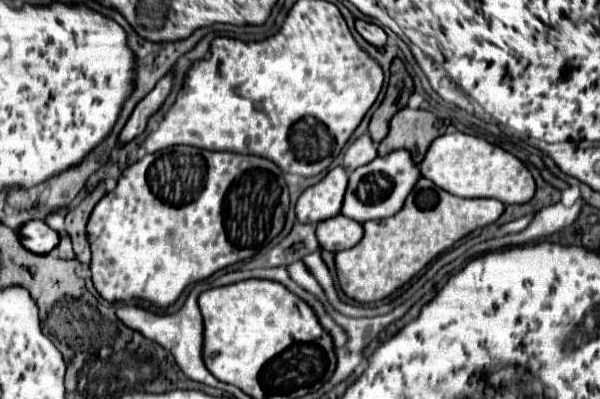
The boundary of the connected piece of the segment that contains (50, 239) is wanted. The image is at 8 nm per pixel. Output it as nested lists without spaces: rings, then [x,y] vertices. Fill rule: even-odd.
[[[27,222],[19,232],[21,244],[35,254],[49,254],[59,244],[59,234],[45,222]]]

